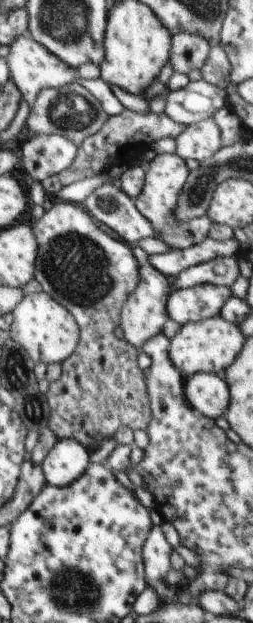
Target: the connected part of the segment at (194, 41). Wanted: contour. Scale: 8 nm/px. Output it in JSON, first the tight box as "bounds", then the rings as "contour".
{"bounds":[169,32,211,75],"contour":[[[180,32],[171,35],[169,62],[174,72],[188,75],[194,69],[202,70],[211,45],[200,35]]]}

